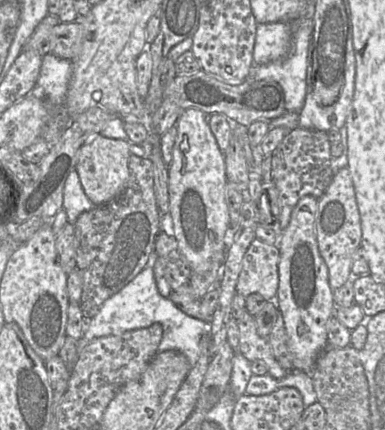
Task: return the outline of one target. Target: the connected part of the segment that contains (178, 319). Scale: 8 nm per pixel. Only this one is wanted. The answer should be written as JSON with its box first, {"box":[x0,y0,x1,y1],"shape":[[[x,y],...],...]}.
{"box":[77,260,210,367],"shape":[[[153,260],[149,261],[147,266],[119,292],[109,297],[93,318],[86,321],[84,332],[77,340],[78,356],[96,338],[119,335],[125,331],[147,328],[159,323],[163,328],[163,333],[158,352],[177,350],[187,358],[191,367],[200,357],[200,340],[204,334],[207,334],[210,327],[209,322],[188,316],[179,310],[169,298],[159,293],[154,276]]]}

